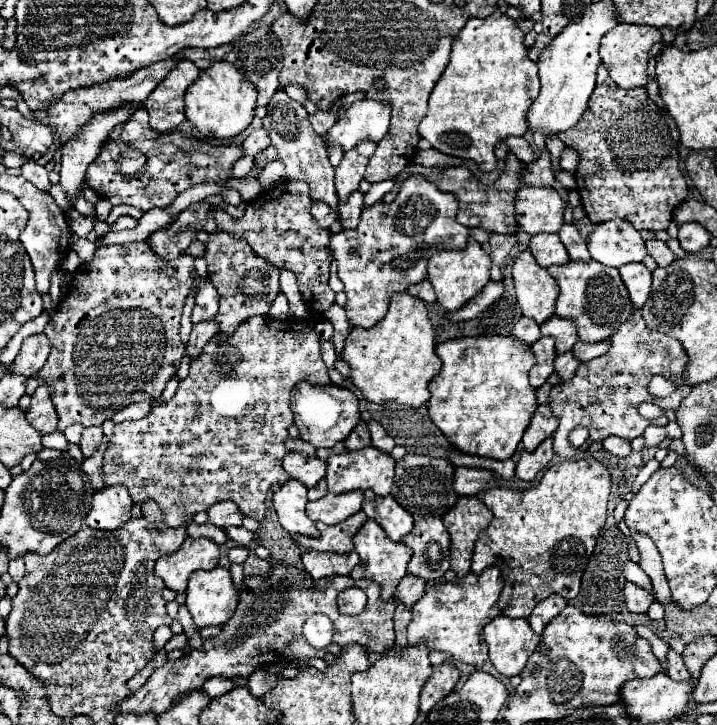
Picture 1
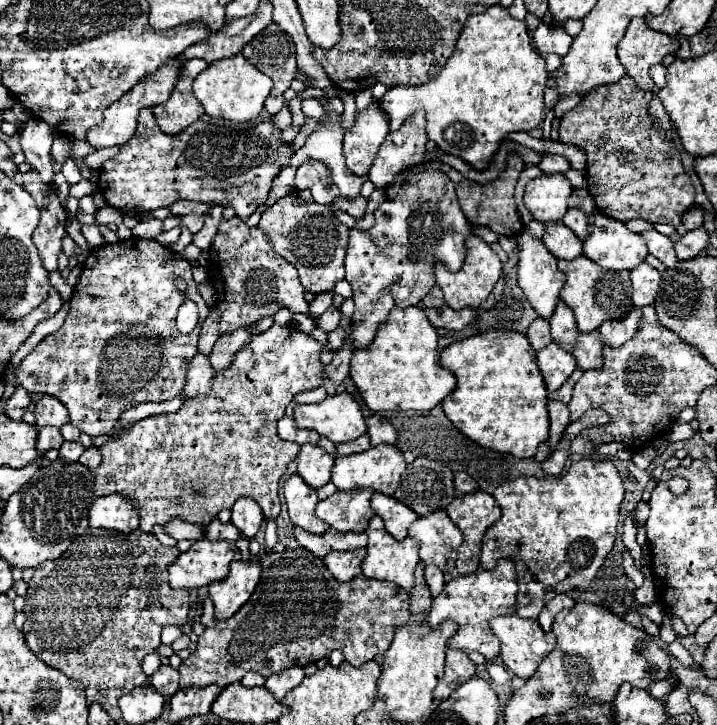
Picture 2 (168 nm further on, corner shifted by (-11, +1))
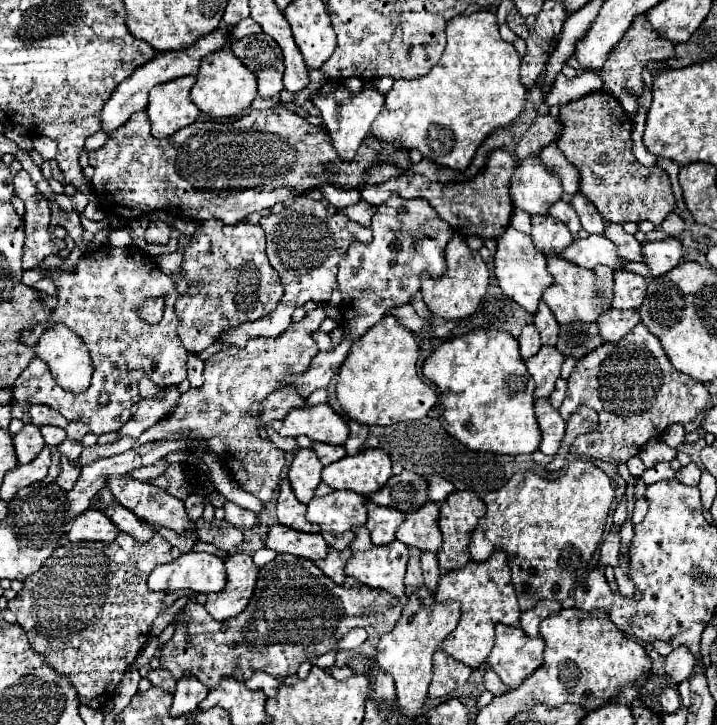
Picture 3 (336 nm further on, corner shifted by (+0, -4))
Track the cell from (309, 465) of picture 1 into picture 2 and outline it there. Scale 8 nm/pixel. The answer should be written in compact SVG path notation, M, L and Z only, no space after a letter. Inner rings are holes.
M304 444L300 448L298 454L298 474L302 476L302 480L318 490L324 484L330 482L330 470L334 466L334 458L324 452L320 446L316 444Z

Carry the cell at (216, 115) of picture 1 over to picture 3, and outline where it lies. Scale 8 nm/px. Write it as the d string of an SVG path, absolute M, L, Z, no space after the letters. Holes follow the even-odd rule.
M219 49L201 61L197 83L193 85L189 97L207 117L237 117L243 109L251 107L251 101L257 97L257 77L231 53L231 49Z

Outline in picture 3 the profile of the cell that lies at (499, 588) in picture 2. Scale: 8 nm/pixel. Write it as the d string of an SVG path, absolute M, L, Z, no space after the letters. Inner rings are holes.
M495 551L487 561L475 563L469 561L463 569L449 571L441 577L441 583L433 597L437 603L445 601L459 601L461 603L461 619L453 633L447 635L441 649L451 655L453 659L469 665L471 669L477 669L483 665L493 649L493 629L495 623L505 625L519 625L521 609L517 605L515 589L511 583L511 569L507 565L507 557L503 551Z

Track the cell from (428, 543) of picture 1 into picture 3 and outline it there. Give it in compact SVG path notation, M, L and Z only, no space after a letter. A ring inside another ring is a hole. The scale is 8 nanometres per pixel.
M431 501L419 511L407 513L407 519L397 529L397 539L403 541L407 547L437 553L443 543L437 521L439 521L439 505Z

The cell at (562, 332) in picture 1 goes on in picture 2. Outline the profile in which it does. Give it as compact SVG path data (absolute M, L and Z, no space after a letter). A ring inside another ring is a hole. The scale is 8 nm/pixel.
M564 302L556 304L556 310L554 310L552 318L550 318L550 326L552 326L554 342L558 346L562 346L564 350L572 352L572 346L576 344L578 330L576 330L576 324L574 324L572 310Z

